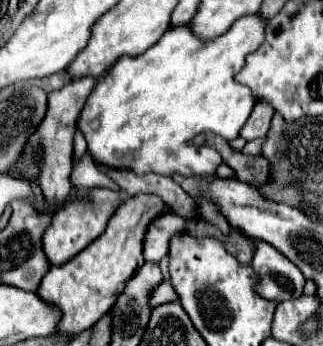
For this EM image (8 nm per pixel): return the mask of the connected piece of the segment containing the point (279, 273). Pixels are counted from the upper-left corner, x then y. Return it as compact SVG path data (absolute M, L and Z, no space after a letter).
M256 241L256 255L252 259L252 267L260 279L256 289L262 297L280 303L302 295L306 283L302 271L268 243Z

